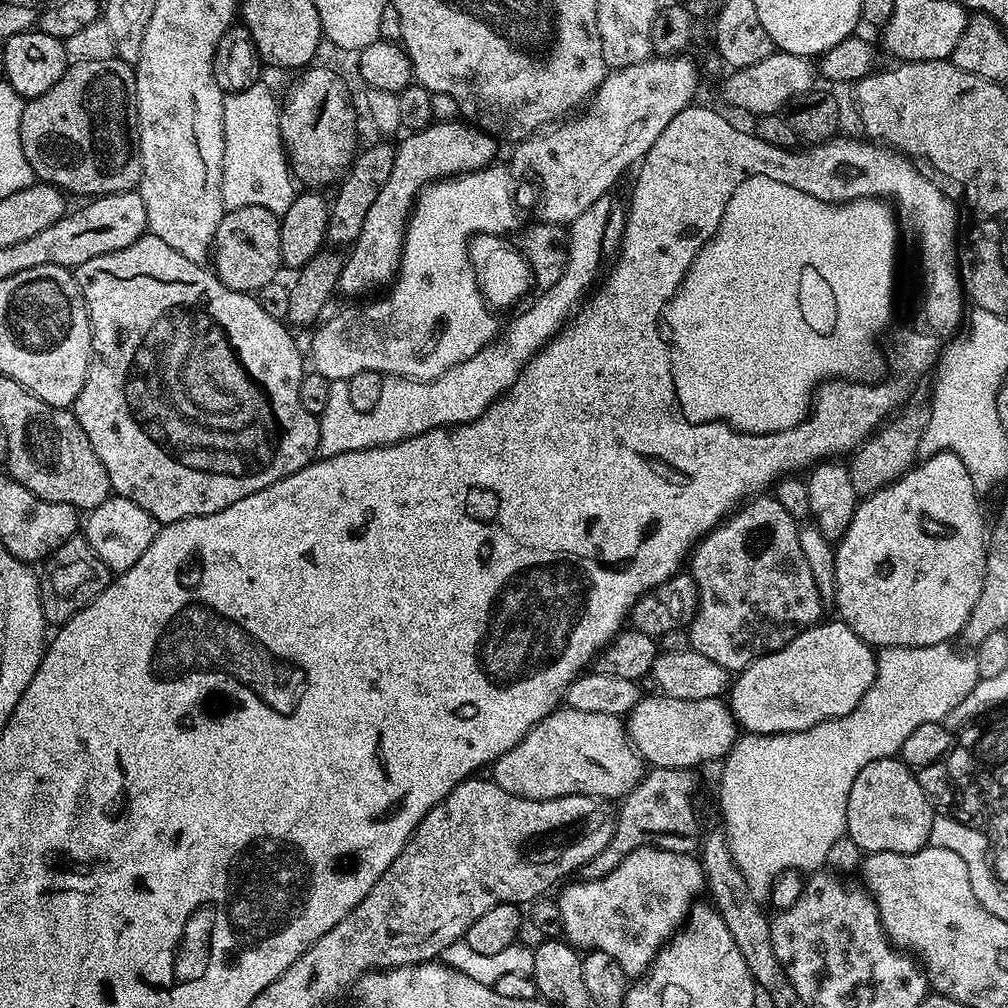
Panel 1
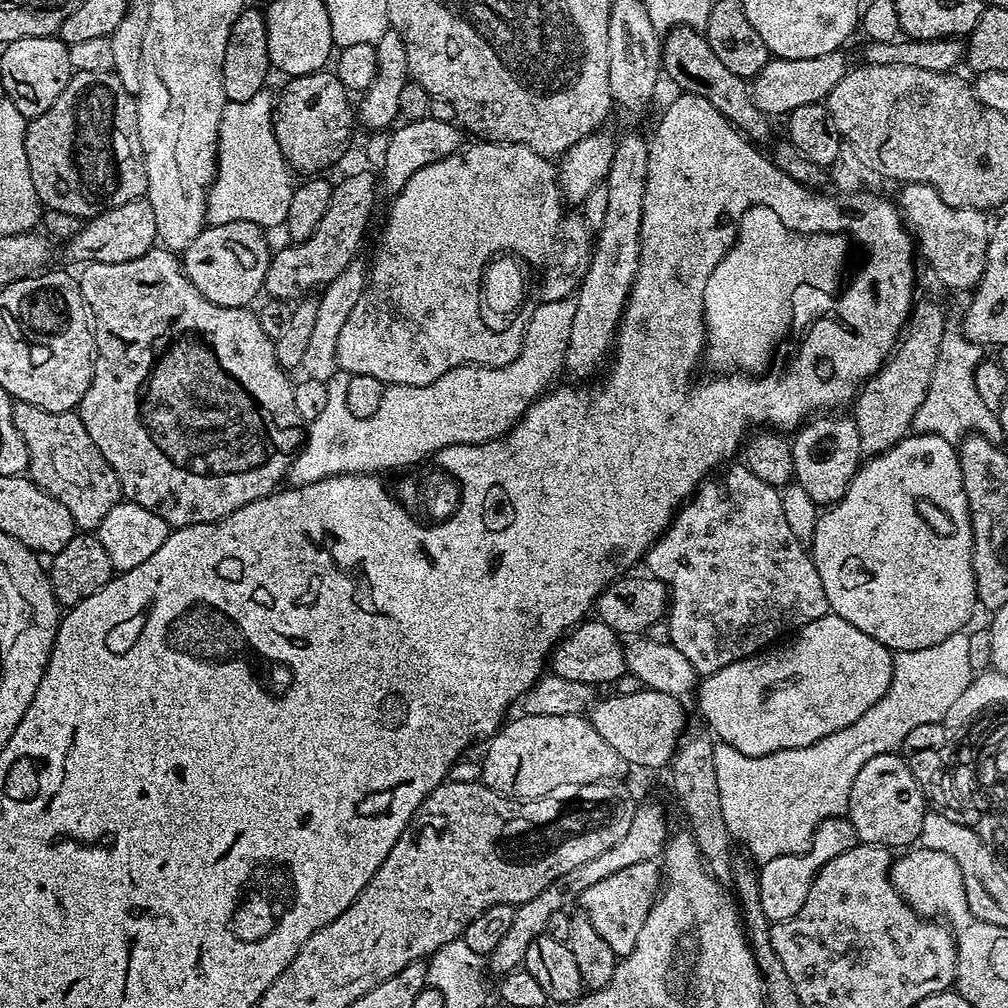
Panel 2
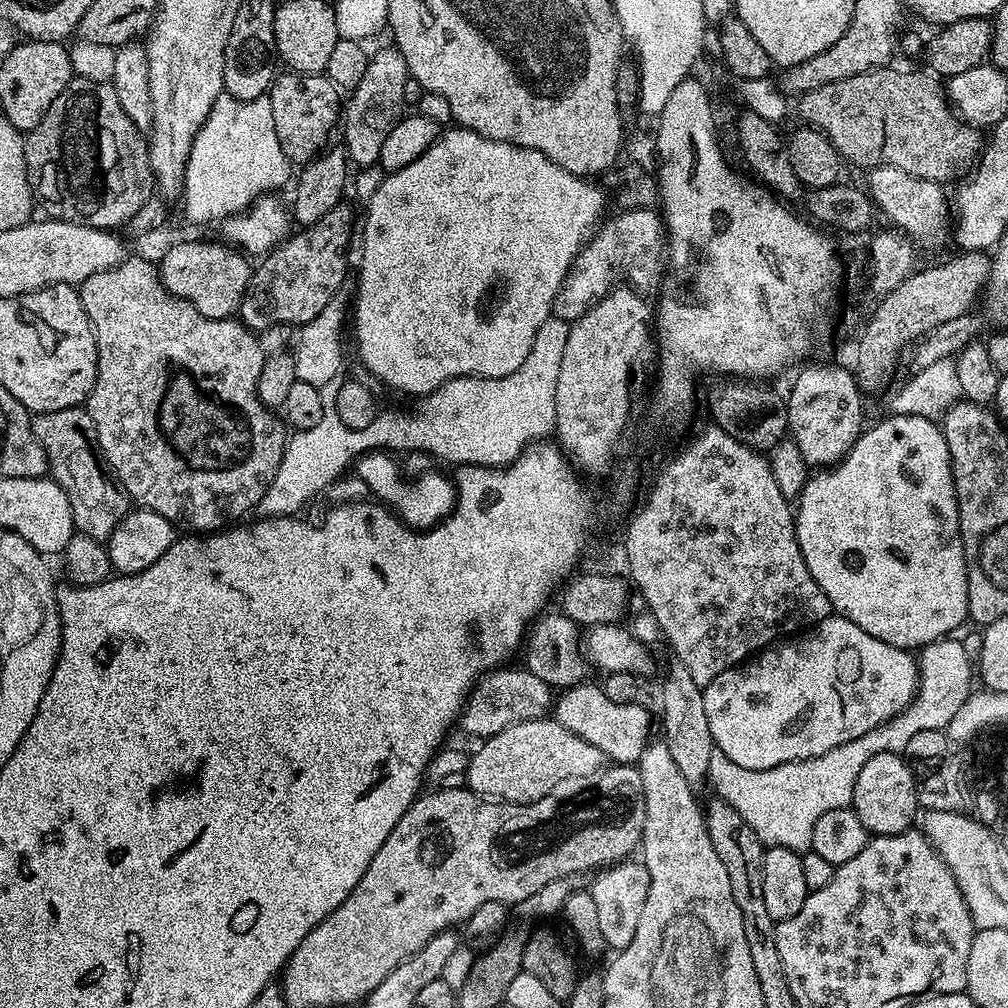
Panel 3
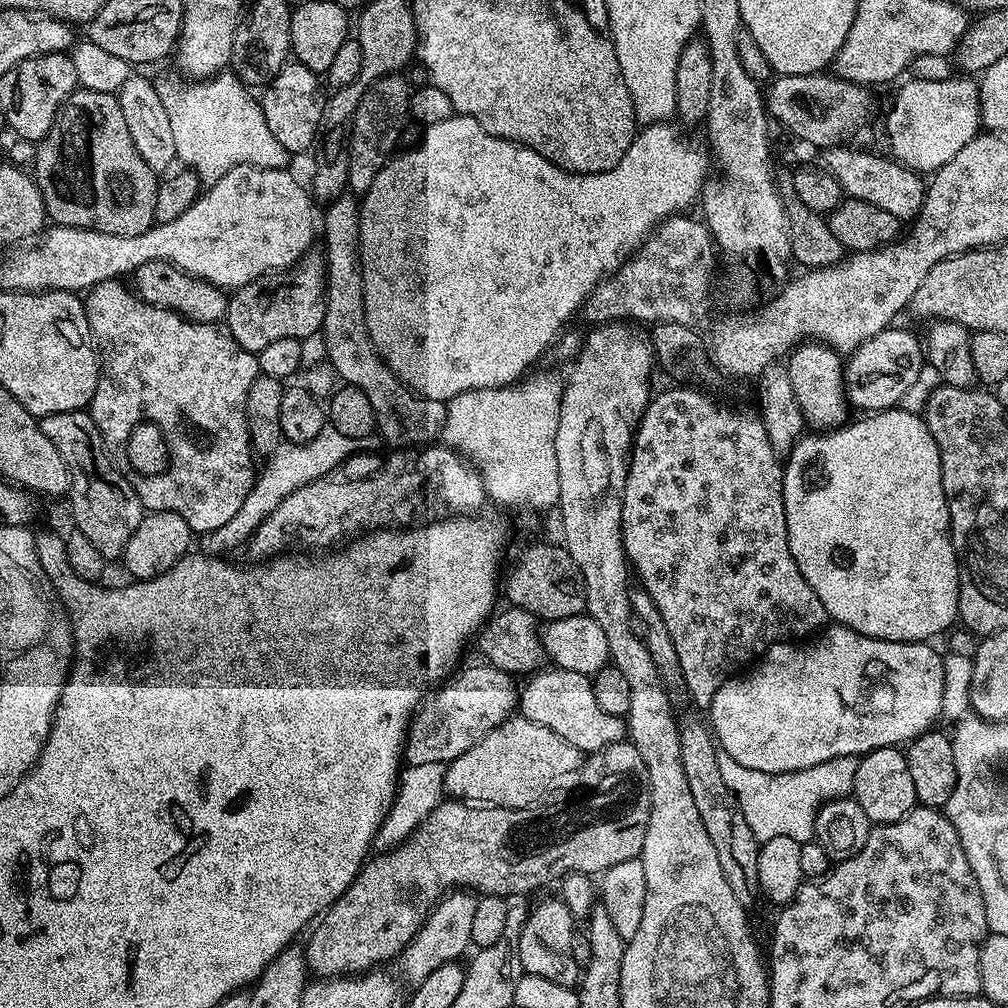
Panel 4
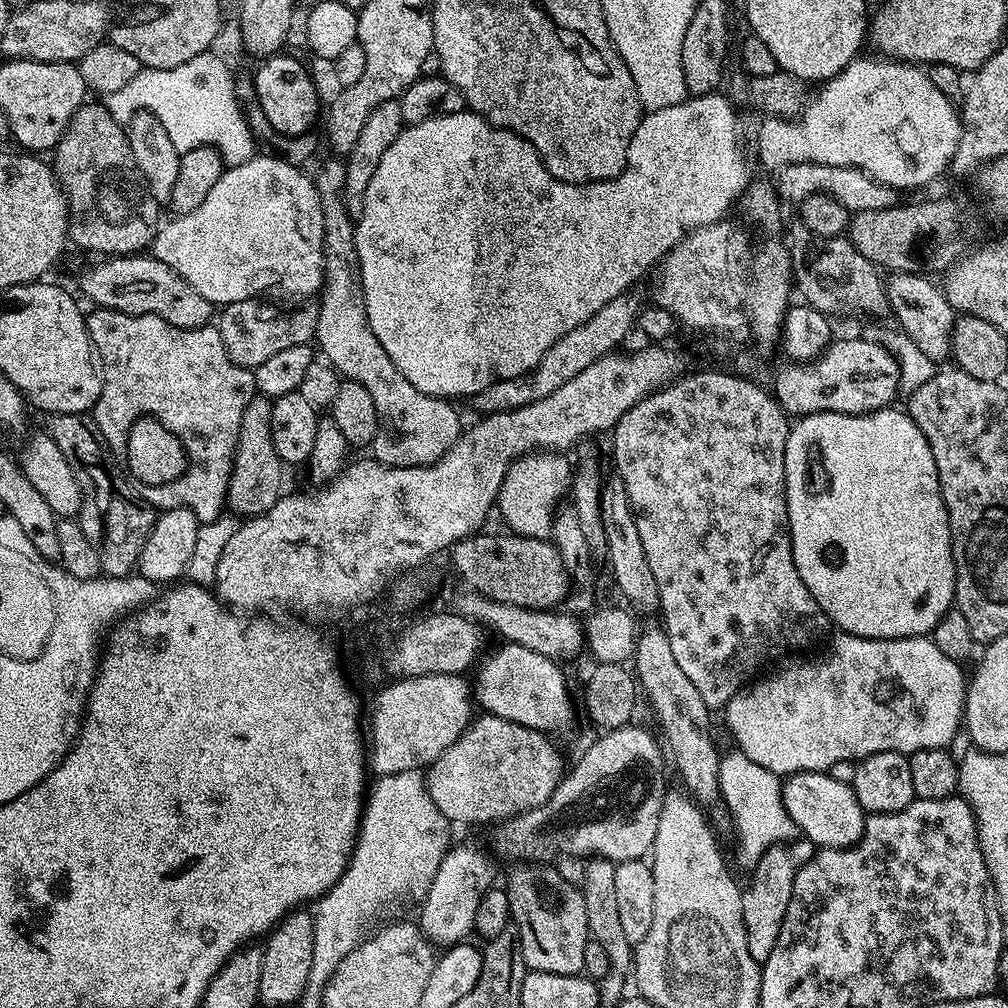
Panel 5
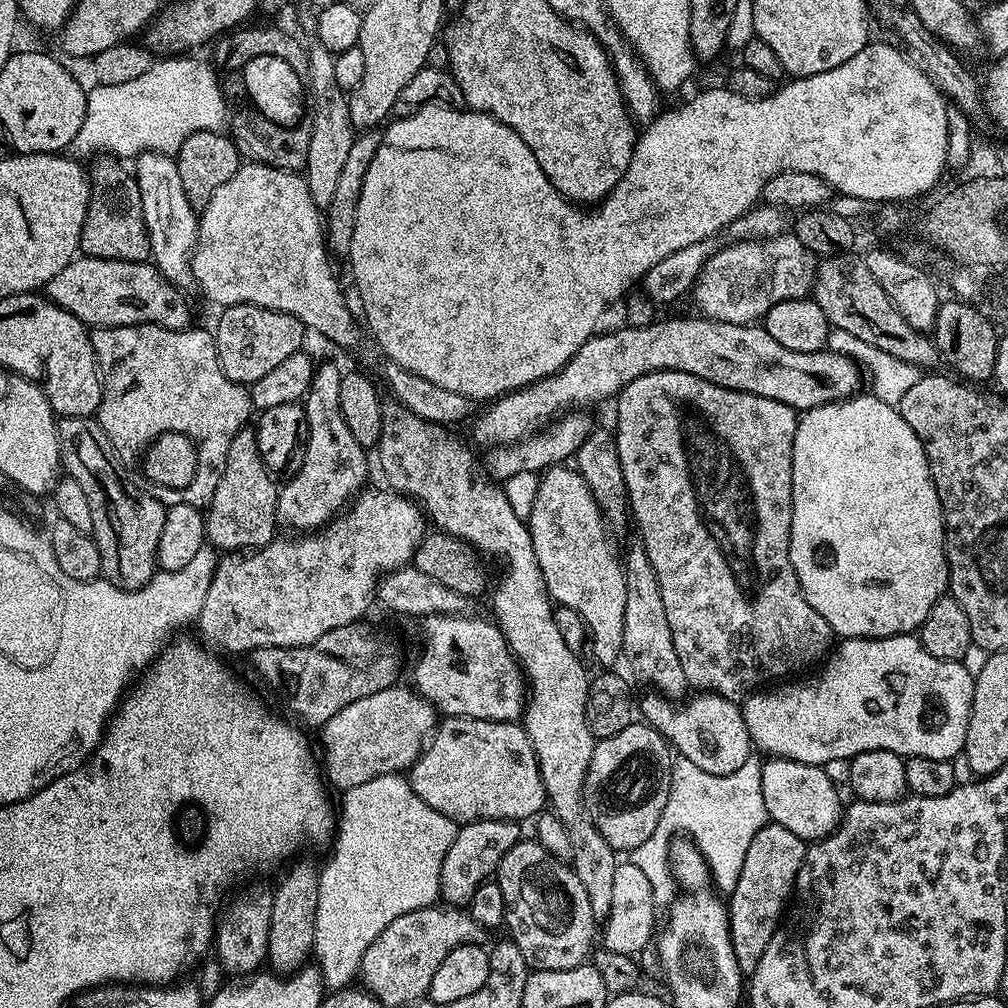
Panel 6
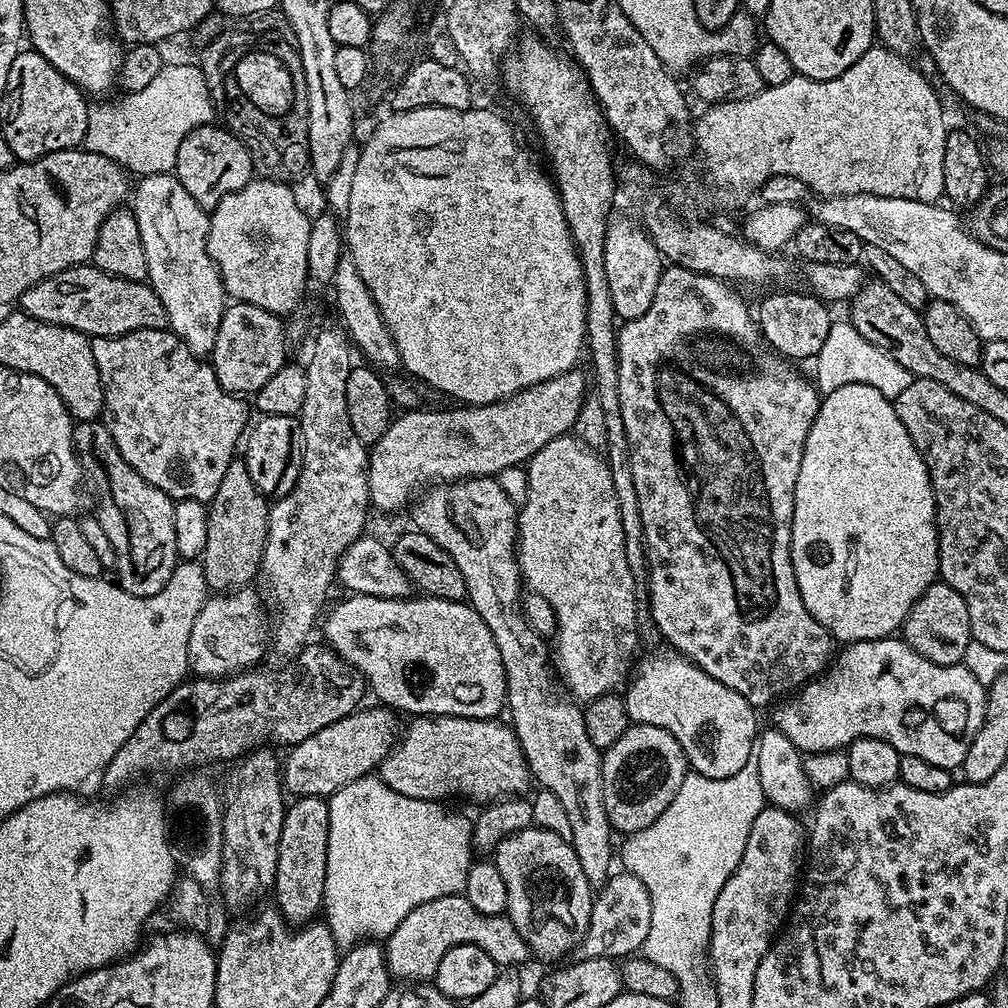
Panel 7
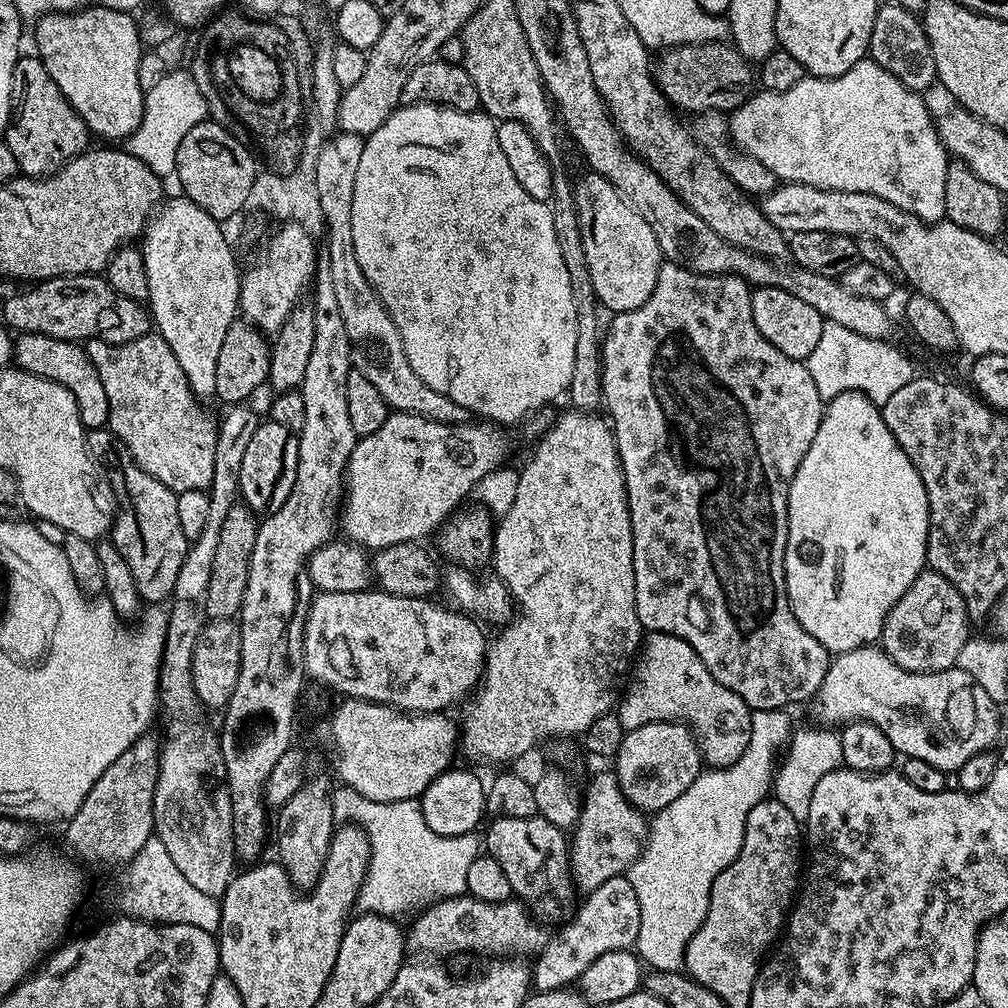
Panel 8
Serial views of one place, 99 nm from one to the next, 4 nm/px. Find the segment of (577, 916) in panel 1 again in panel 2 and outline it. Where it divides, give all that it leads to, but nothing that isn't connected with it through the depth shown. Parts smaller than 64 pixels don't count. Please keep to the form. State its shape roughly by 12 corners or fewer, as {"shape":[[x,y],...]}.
{"shape":[[656,860],[626,866],[578,901],[618,958],[662,891]]}

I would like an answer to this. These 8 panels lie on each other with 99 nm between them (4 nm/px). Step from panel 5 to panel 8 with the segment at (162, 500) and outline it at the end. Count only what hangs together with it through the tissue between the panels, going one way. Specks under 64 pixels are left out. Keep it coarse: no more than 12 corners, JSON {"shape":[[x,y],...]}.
{"shape":[[159,334],[86,347],[107,429],[177,494],[211,489],[217,421]]}

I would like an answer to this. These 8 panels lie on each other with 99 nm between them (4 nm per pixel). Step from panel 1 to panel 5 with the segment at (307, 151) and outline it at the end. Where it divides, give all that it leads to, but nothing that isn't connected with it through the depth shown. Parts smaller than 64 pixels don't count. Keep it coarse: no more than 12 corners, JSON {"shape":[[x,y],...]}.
{"shape":[[277,54],[254,72],[278,134],[317,127],[322,104],[307,66]]}

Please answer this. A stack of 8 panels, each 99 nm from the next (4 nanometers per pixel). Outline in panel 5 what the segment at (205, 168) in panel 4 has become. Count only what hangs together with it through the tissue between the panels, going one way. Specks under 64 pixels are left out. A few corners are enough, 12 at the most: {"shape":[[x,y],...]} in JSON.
{"shape":[[209,50],[141,67],[106,97],[127,122],[153,112],[182,154],[225,165],[258,145],[236,101],[234,72]]}

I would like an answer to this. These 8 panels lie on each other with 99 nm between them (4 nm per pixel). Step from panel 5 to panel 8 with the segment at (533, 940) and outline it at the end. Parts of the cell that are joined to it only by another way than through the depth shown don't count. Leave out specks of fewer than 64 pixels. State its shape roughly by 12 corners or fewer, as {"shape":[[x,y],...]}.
{"shape":[[537,815],[482,832],[513,897],[545,925],[574,912],[570,840]]}

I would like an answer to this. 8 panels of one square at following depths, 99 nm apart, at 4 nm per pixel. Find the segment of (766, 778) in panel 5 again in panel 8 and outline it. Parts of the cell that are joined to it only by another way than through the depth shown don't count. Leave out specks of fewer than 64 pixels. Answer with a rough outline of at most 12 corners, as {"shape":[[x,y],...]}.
{"shape":[[774,715],[651,817],[626,873],[649,969],[683,969],[773,791]]}

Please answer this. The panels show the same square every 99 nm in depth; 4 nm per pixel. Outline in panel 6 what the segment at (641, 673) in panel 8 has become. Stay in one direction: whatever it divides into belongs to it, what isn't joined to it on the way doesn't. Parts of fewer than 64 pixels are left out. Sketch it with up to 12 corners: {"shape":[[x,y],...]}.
{"shape":[[652,690],[638,712],[704,773],[732,774],[754,745],[735,701]]}

